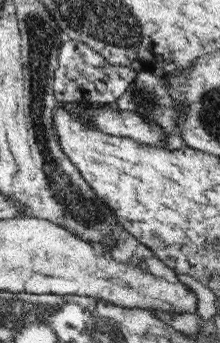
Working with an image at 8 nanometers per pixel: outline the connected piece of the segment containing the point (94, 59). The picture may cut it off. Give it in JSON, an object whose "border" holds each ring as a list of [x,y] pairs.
{"border":[[[64,39],[58,49],[58,64],[52,73],[52,94],[59,102],[86,102],[89,105],[112,105],[136,78],[136,69],[107,63],[88,45]]]}

